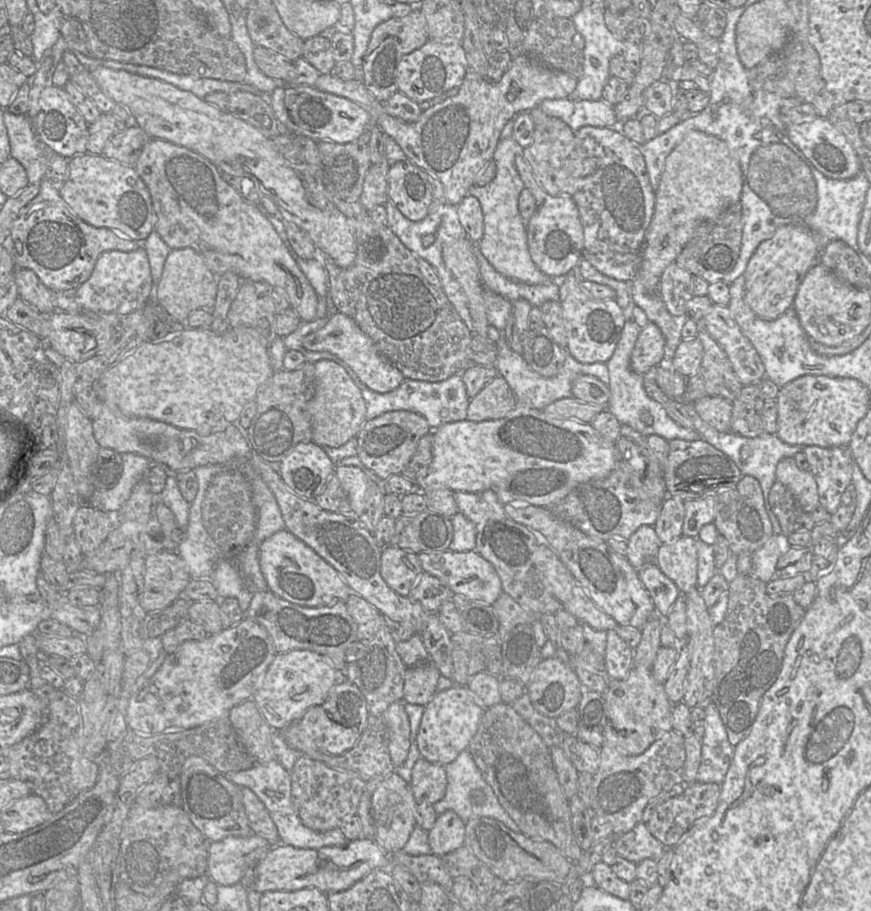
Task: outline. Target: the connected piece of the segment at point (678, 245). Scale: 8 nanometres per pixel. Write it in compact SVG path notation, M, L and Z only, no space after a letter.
M692 130L688 132L684 137L684 139L681 141L681 143L677 145L666 158L659 186L655 192L654 213L650 221L650 224L646 230L642 262L639 269L640 280L647 289L648 293L654 293L655 295L659 296L662 303L664 303L660 294L660 278L663 271L670 264L674 263L676 257L679 255L679 253L682 251L684 246L691 239L691 237L693 236L693 234L701 224L716 219L722 212L724 212L730 206L739 203L741 192L742 192L742 175L741 175L741 169L738 157L732 150L730 150L727 143L714 135L710 135L699 130Z

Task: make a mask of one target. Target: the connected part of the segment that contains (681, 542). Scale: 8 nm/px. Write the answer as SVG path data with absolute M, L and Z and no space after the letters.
M681 536L671 543L663 543L653 562L676 584L681 594L697 586L698 555L694 537Z

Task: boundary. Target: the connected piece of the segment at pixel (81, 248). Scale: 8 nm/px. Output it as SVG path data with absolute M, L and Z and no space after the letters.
M44 177L39 186L39 193L25 207L14 221L9 236L5 239L3 248L11 255L17 268L33 271L40 281L55 292L70 292L76 290L91 276L99 256L107 251L134 251L142 247L141 242L123 237L107 228L91 226L72 212L60 193L53 187L51 181Z

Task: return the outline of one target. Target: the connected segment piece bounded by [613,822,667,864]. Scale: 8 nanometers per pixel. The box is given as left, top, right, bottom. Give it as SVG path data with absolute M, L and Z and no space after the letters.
M644 822L618 836L613 846L620 857L636 864L645 859L657 861L667 849L651 834Z

